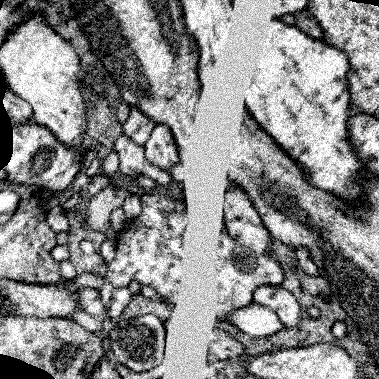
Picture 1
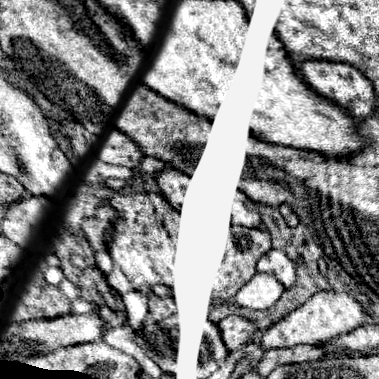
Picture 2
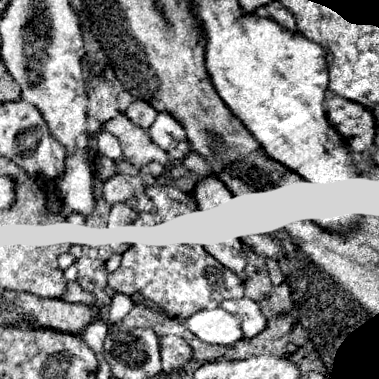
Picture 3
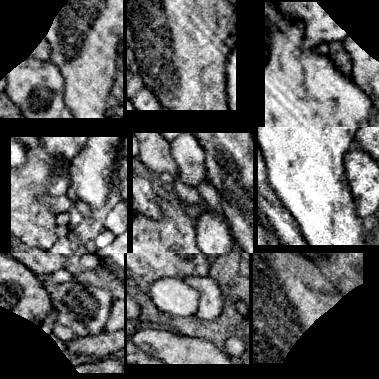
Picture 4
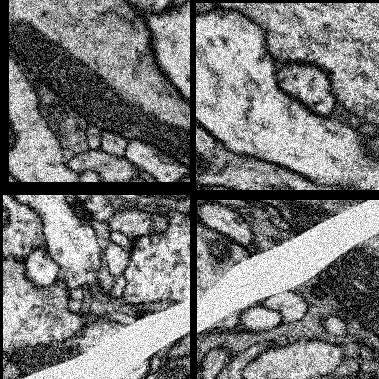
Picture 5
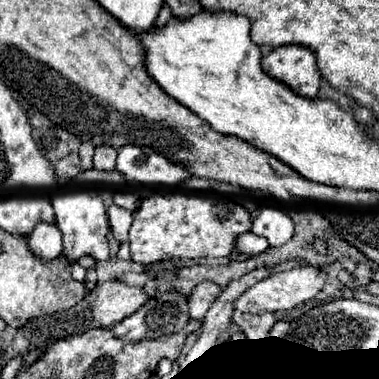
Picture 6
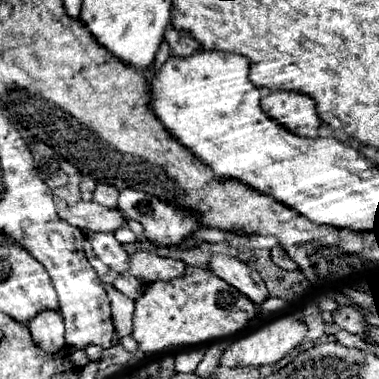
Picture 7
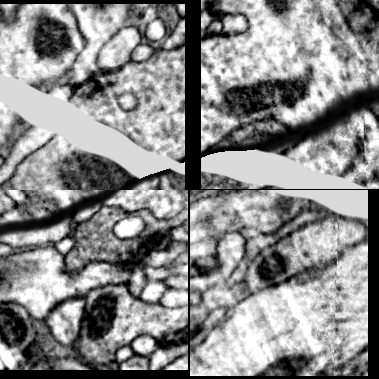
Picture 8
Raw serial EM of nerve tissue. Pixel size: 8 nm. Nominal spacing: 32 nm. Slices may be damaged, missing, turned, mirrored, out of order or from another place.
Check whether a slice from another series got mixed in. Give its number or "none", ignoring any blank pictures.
8

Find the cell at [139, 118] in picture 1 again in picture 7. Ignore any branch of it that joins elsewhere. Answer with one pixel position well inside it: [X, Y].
[106, 195]

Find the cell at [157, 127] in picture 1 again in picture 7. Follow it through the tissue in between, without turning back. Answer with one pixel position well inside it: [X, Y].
[165, 226]

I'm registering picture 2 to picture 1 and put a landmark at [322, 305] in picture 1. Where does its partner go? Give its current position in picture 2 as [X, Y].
[304, 251]

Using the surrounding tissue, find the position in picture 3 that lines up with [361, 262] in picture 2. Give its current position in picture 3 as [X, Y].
[331, 339]

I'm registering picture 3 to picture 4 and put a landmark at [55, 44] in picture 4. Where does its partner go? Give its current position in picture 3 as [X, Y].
[21, 83]

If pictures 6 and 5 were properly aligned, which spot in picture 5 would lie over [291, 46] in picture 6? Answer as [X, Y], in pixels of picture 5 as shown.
[305, 65]

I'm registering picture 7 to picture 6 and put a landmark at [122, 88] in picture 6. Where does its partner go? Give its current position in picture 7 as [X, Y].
[123, 127]

